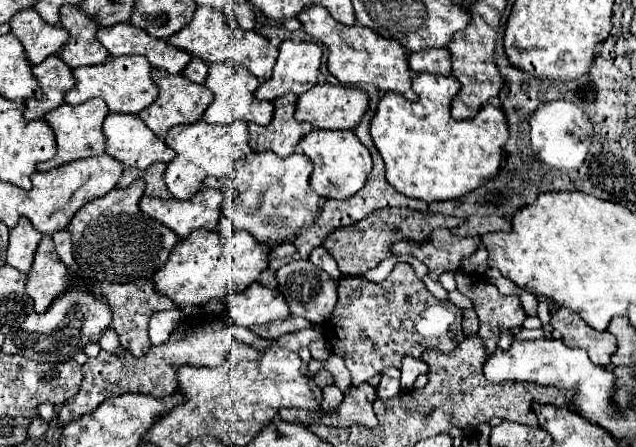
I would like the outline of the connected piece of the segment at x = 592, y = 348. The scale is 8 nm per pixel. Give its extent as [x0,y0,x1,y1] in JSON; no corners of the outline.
[550,307,618,365]

